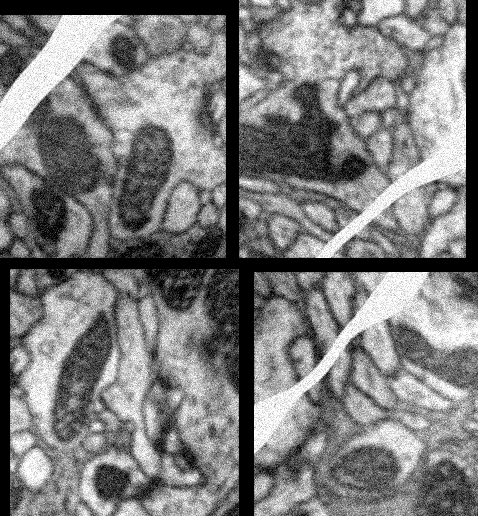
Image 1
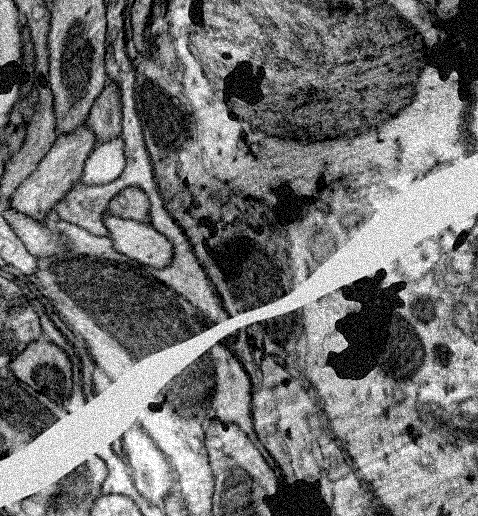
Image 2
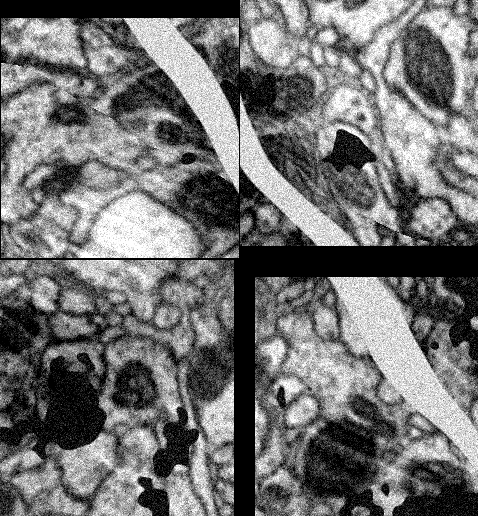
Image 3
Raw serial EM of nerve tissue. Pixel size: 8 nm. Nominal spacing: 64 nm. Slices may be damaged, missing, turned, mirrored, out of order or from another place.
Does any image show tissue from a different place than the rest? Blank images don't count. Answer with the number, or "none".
2

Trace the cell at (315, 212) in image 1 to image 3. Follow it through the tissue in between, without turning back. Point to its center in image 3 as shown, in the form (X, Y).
(304, 408)

